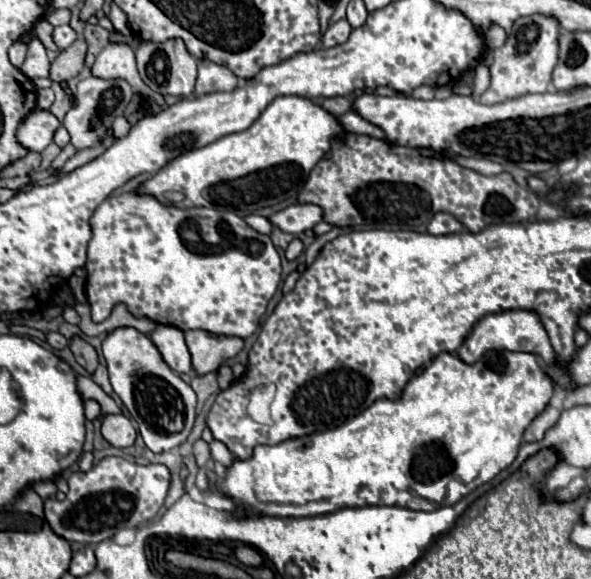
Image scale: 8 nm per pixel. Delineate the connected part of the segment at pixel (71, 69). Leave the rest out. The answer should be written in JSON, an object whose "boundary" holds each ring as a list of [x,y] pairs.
{"boundary":[[[76,39],[74,45],[60,51],[60,55],[54,59],[50,67],[50,79],[56,83],[62,83],[62,81],[70,81],[72,77],[76,77],[82,71],[84,55],[86,55],[86,41]]]}

